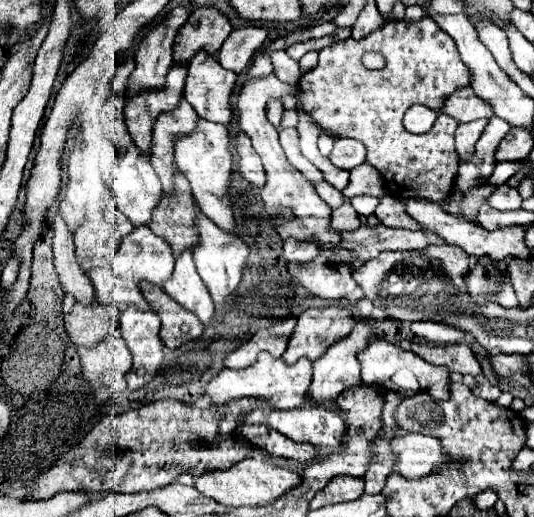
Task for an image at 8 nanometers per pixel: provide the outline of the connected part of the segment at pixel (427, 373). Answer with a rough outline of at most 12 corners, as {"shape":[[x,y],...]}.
{"shape":[[385,338],[359,352],[361,378],[449,400],[449,368]]}

